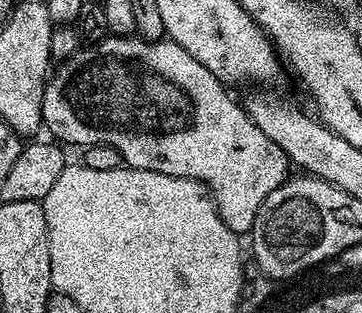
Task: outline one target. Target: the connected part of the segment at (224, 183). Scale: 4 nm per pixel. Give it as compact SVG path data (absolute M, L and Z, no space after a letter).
M108 34L107 38L101 40L100 43L84 46L74 55L60 62L48 78L47 88L43 90L43 127L51 130L56 135L54 138L60 144L72 143L73 146L79 147L78 149L86 149L98 143L113 145L113 149L117 149L117 153L121 153L123 162L128 167L136 167L142 171L155 171L158 175L171 175L174 179L195 179L204 184L211 192L211 199L215 203L219 219L225 221L227 228L234 235L246 236L250 232L265 197L269 197L269 193L273 193L273 189L277 189L282 183L287 182L292 174L293 165L287 160L287 155L281 149L281 145L269 141L269 137L265 137L265 133L261 133L261 129L257 129L257 125L245 113L242 102L234 99L227 92L230 90L224 83L217 77L213 77L213 73L209 73L209 69L205 69L205 65L201 65L201 61L189 57L189 53L185 53L185 49L181 49L181 45L177 45L169 38L160 37L156 43L146 43L145 40L139 38L135 35Z

